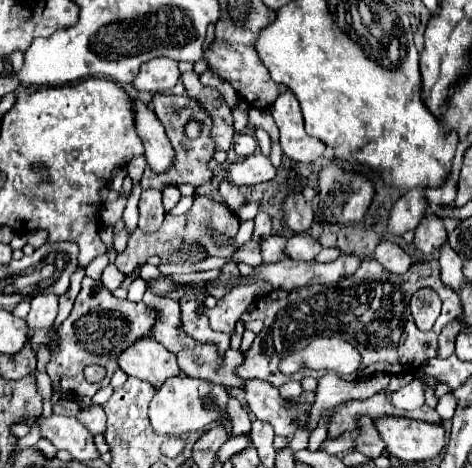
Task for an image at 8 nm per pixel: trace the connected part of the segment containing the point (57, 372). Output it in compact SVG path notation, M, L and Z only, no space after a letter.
M90 277L82 279L82 289L74 301L70 317L60 325L60 353L52 355L48 363L48 375L56 393L66 397L92 397L100 385L90 385L82 371L88 365L104 365L108 373L114 373L114 363L124 349L132 343L152 337L152 329L158 319L158 311L146 307L142 301L132 303L128 299L116 299L106 287L94 293L96 281Z

